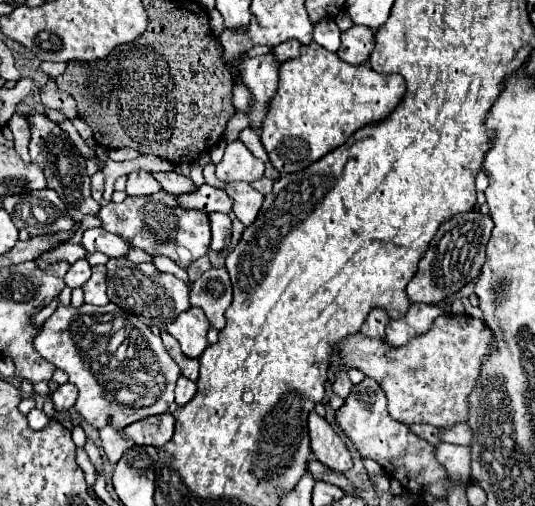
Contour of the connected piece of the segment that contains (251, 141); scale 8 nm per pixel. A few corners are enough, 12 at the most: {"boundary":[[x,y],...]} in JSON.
{"boundary":[[246,128],[239,139],[264,163],[268,154],[257,131]]}

